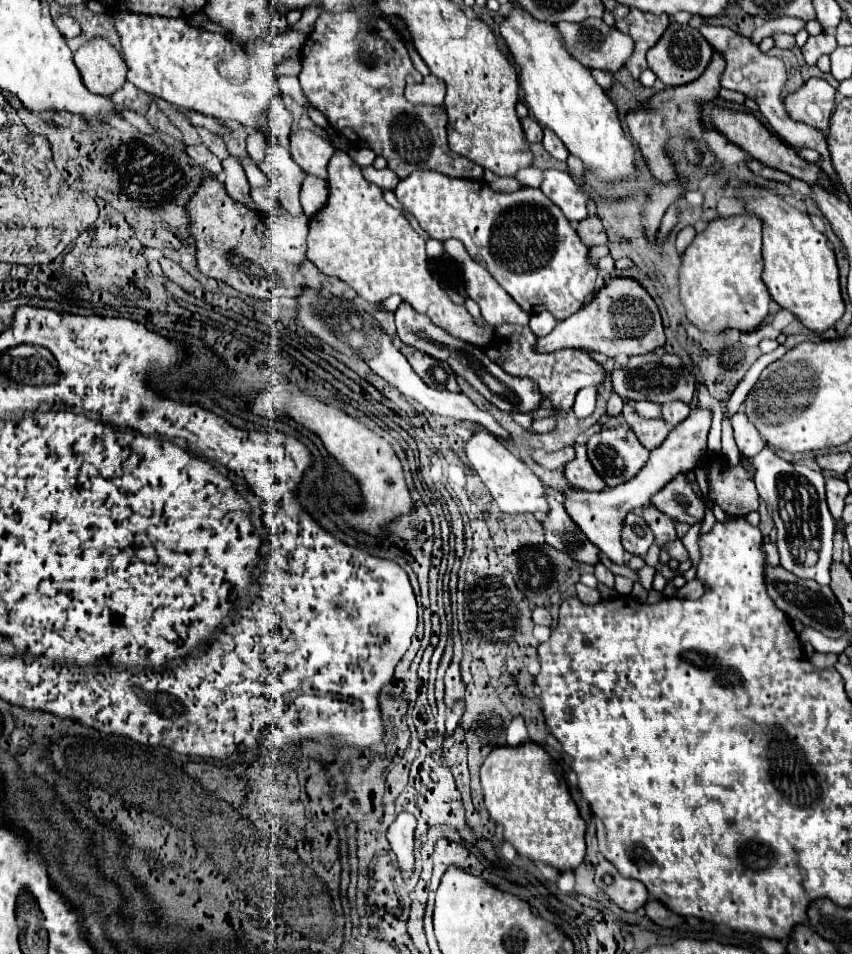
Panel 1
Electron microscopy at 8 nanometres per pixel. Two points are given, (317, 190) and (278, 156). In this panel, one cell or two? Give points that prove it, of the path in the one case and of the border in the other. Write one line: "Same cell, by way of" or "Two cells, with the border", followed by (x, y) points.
Two cells, with the border (303, 215), (303, 206), (300, 202), (299, 195), (304, 178), (307, 175)

